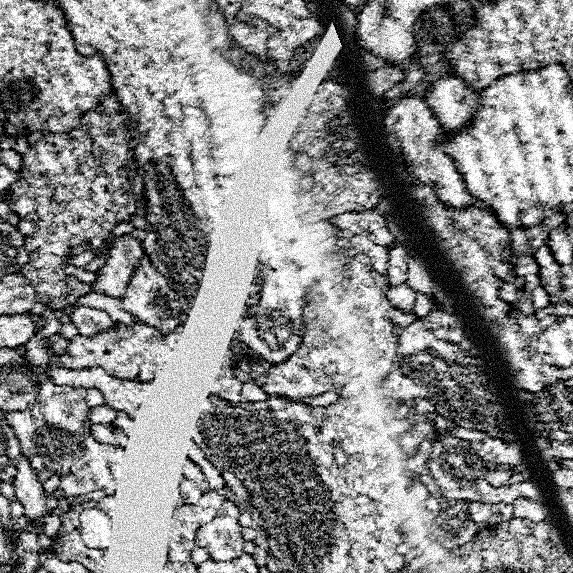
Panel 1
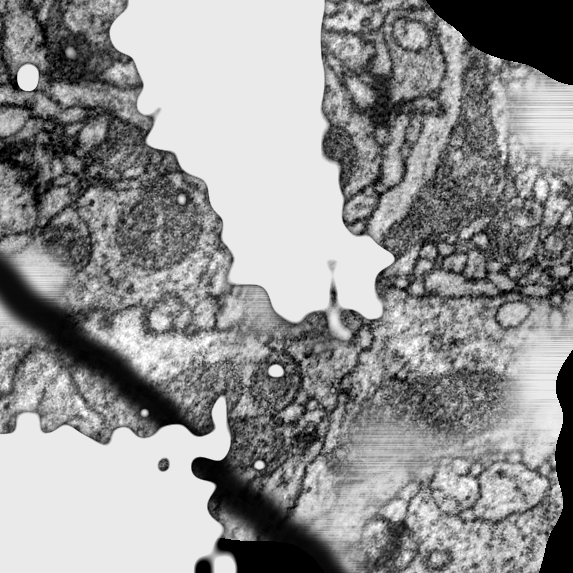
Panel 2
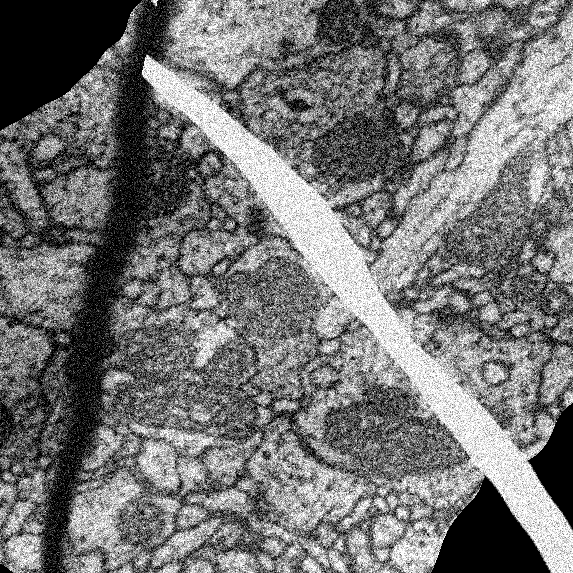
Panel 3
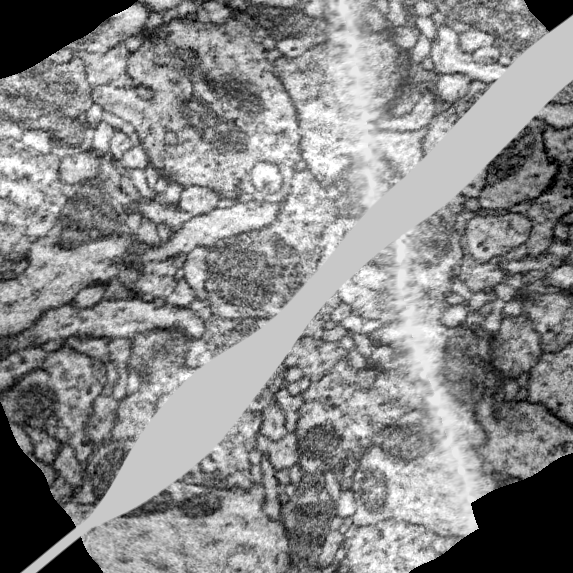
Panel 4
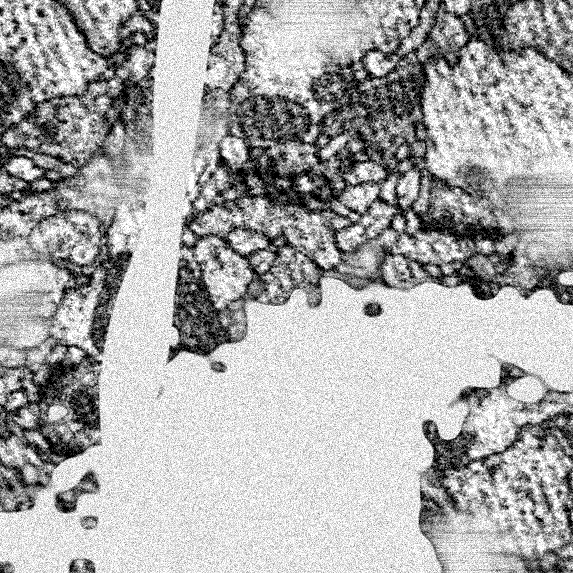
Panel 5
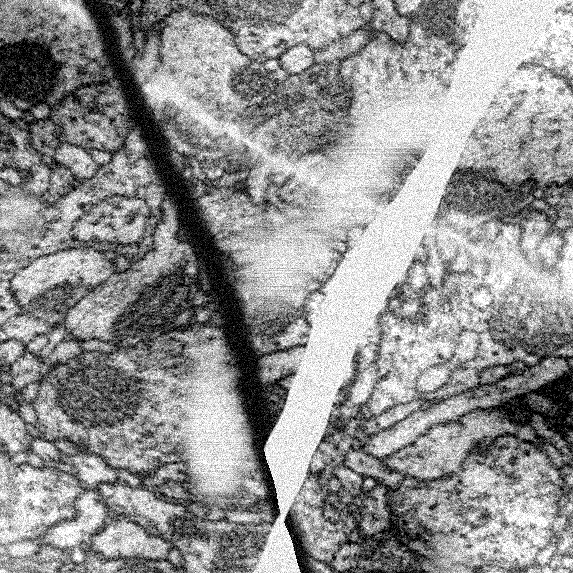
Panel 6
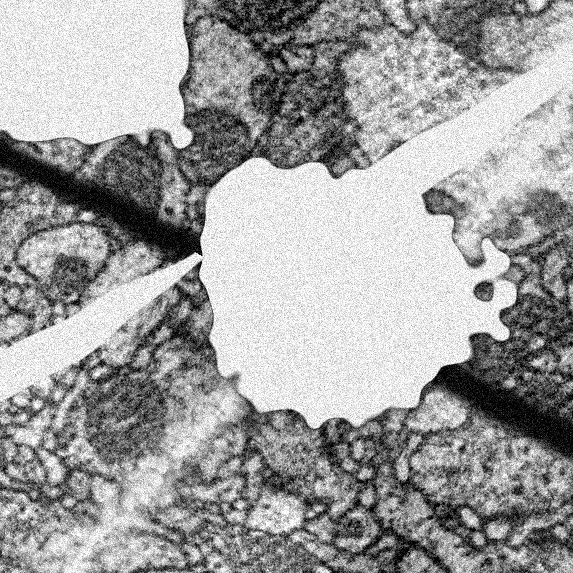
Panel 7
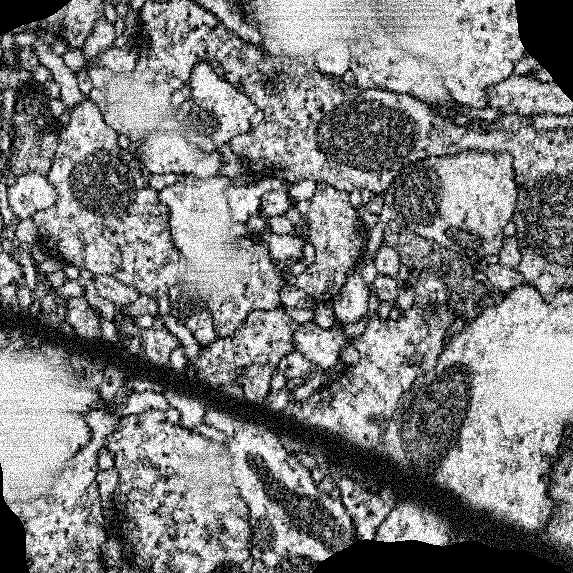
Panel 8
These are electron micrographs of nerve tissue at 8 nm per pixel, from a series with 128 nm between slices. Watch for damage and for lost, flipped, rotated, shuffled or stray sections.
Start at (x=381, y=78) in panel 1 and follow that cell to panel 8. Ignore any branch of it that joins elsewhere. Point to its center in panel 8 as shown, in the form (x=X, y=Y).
(x=509, y=256)

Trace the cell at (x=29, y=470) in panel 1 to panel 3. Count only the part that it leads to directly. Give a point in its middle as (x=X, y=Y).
(x=242, y=572)

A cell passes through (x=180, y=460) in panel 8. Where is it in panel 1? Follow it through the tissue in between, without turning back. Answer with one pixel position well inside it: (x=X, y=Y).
(x=480, y=513)

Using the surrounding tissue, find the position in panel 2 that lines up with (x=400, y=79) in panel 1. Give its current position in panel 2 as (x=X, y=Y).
(x=112, y=106)

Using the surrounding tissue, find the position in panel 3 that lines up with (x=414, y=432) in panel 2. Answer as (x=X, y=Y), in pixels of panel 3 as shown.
(x=367, y=453)

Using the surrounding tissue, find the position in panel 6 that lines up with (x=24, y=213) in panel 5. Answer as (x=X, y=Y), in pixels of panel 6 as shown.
(x=67, y=209)

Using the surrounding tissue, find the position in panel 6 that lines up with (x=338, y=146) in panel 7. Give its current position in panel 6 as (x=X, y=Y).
(x=319, y=135)

